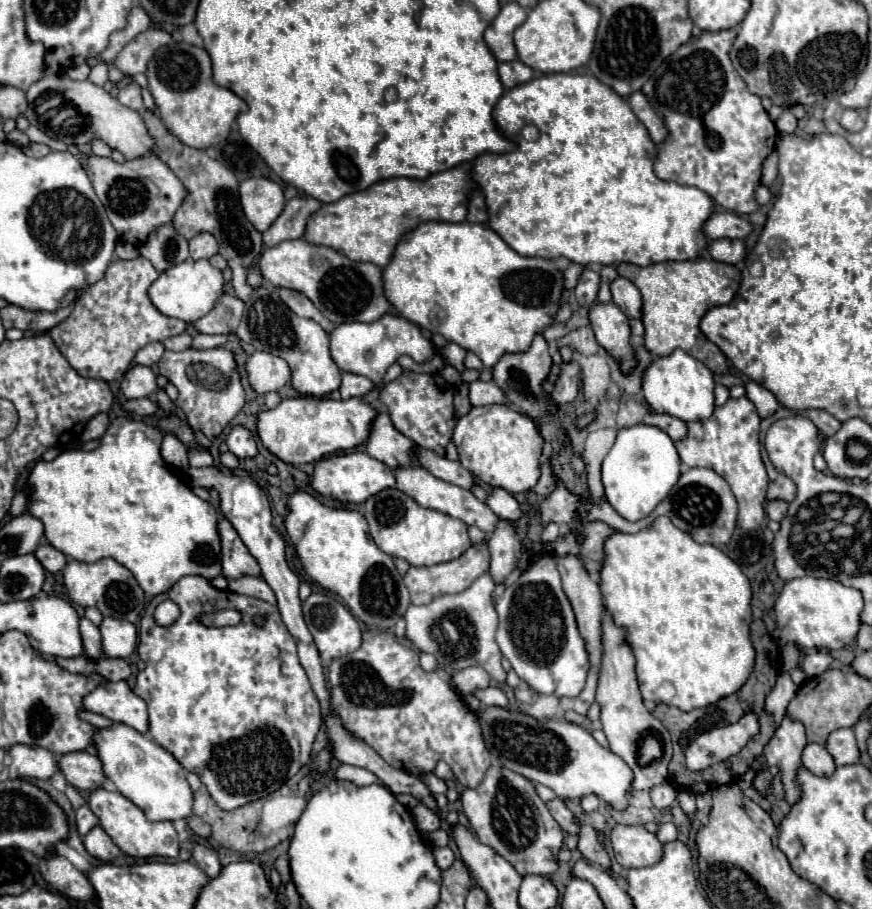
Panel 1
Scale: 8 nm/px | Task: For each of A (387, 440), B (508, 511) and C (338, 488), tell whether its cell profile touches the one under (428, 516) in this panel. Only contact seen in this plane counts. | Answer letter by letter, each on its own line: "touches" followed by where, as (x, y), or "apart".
A: apart
B: apart
C: touches (379, 491)

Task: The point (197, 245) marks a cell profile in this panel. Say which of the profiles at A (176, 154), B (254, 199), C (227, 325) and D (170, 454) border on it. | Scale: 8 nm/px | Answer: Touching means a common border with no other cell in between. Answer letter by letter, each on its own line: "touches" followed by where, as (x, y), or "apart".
A: touches (208, 233)
B: apart
C: apart
D: apart

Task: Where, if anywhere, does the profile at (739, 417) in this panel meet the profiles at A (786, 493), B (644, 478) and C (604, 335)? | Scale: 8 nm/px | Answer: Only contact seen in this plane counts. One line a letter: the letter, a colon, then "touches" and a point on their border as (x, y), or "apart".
A: touches (766, 473)
B: touches (678, 455)
C: apart

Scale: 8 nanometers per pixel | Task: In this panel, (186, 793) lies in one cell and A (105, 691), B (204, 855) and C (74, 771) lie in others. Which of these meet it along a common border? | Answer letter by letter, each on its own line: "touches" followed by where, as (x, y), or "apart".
A: touches (131, 727)
B: apart
C: touches (102, 765)

